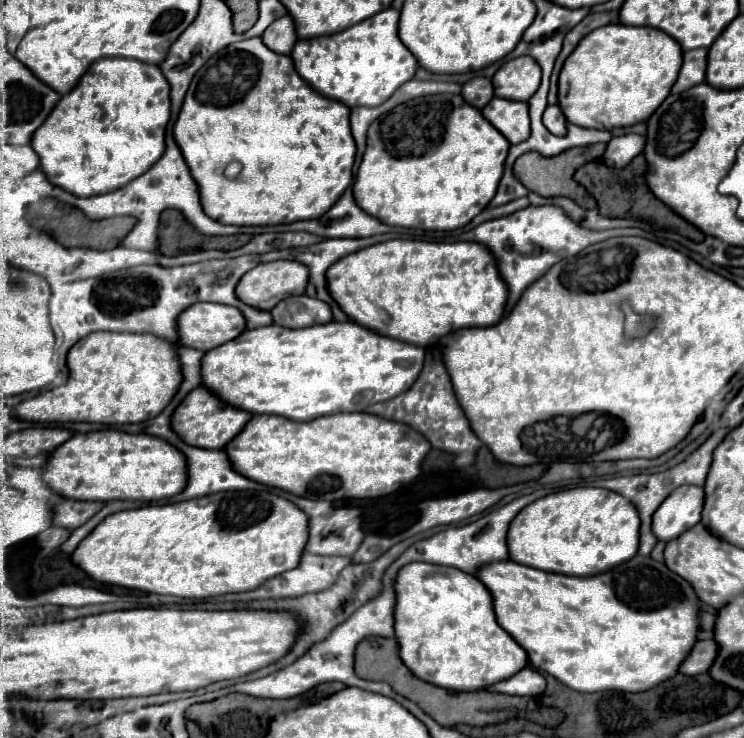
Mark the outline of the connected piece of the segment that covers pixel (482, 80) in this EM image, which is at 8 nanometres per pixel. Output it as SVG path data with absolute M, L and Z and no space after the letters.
M473 77L463 85L463 99L477 109L483 109L493 97L493 83L487 77Z

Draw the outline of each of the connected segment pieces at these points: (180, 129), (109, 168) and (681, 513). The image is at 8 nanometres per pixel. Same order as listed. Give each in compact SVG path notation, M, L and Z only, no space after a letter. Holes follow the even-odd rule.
M253 37L231 43L199 69L185 95L173 135L199 185L201 205L211 219L227 225L231 225L229 219L245 221L233 225L279 225L321 217L351 187L357 147L351 139L351 123L347 123L349 113L351 109L345 103L321 95L303 81L291 57L273 53L261 37ZM231 161L239 161L243 167L235 179L225 177Z
M123 57L95 61L77 87L61 97L53 113L31 139L31 147L39 155L47 179L77 197L93 197L125 187L131 179L149 171L165 151L165 131L171 119L169 91L171 87L157 65Z
M697 485L677 487L655 511L653 533L659 541L671 541L701 521L705 491Z

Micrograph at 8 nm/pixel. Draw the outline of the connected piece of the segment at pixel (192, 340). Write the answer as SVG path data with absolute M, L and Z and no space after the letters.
M195 303L177 319L181 343L199 351L215 349L247 329L245 315L231 305Z

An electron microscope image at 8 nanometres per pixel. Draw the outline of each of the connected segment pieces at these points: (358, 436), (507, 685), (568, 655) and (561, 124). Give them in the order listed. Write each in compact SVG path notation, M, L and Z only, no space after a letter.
M337 413L317 417L307 423L287 421L277 415L253 415L245 429L227 445L227 455L235 471L269 487L285 489L293 495L307 499L375 499L399 491L401 485L413 483L421 475L421 465L431 445L419 431L403 427L403 423L391 423L391 419L379 419L367 413Z
M523 669L517 675L513 675L513 679L505 681L503 685L495 685L491 687L491 691L499 691L499 693L509 693L509 695L539 695L543 693L543 687L547 687L545 677L535 671L535 669Z
M637 555L595 577L563 577L517 565L515 561L483 565L477 577L493 595L499 625L527 651L531 665L575 691L649 691L679 673L683 659L697 643L701 601L695 589L663 561L651 557Z
M549 105L549 107L545 109L545 113L543 113L543 123L545 123L545 127L547 127L553 135L557 135L557 137L567 135L567 119L565 119L561 107Z

